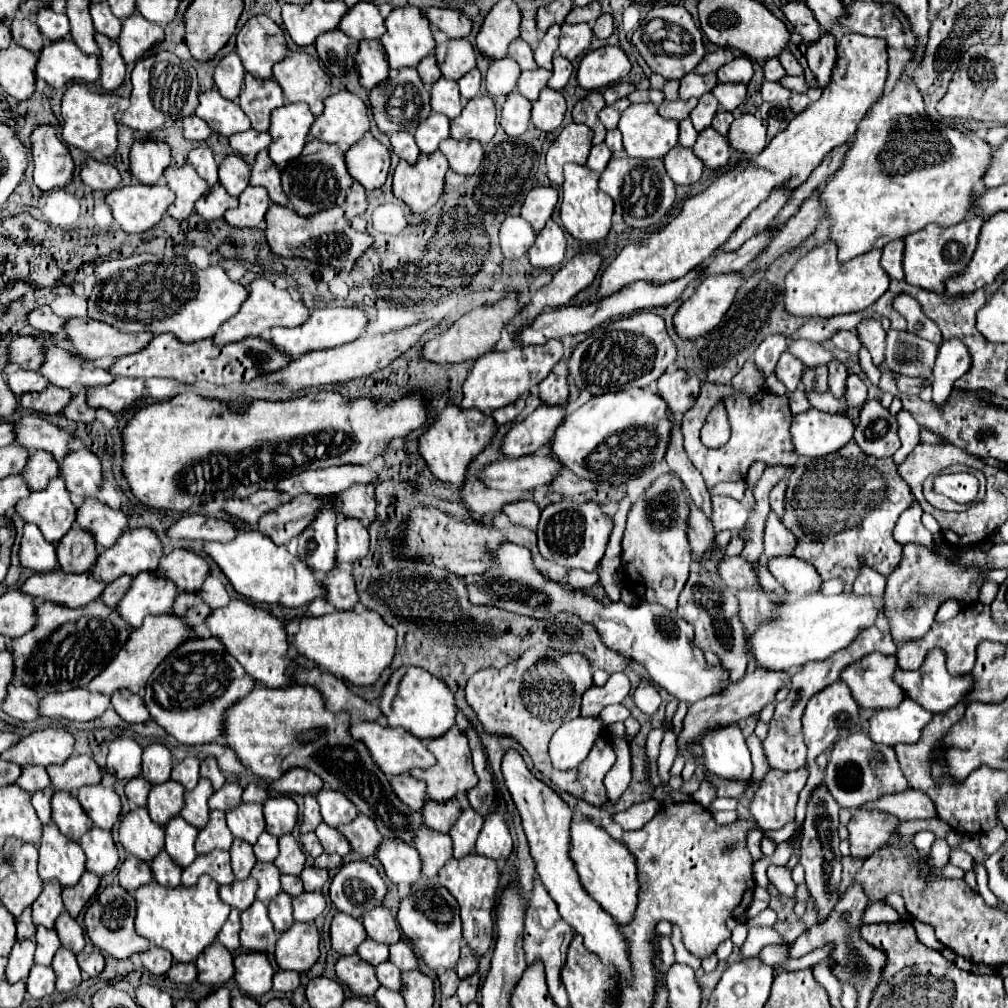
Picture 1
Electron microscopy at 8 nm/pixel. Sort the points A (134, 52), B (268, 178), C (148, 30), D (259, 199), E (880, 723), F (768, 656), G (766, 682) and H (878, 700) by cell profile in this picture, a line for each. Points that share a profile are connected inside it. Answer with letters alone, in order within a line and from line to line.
A C
B
D
E
F
G
H

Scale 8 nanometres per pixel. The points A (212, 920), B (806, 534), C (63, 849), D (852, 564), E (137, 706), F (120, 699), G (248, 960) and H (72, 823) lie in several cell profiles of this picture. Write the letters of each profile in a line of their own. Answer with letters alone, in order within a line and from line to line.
A
B D
C
E F
G
H

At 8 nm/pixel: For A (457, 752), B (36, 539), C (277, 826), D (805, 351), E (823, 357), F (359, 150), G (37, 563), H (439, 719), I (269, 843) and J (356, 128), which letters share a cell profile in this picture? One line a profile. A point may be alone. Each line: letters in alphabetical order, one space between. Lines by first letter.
A
B G
C
D E
F
H
I
J

